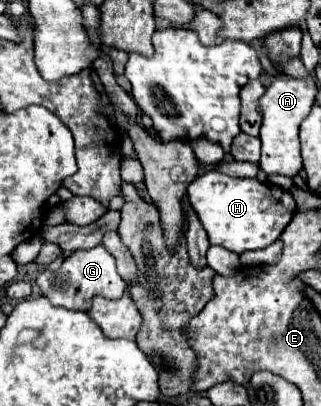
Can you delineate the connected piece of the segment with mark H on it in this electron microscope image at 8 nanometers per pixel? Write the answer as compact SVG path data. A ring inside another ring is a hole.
M217 170L197 176L191 182L187 196L209 242L235 254L271 246L291 222L297 208L291 193L276 185L261 184L257 178L233 178Z

